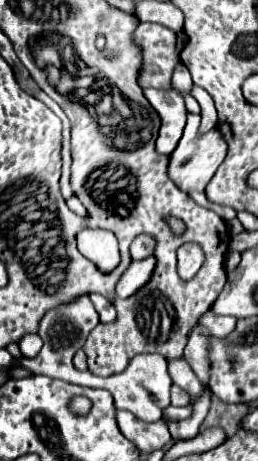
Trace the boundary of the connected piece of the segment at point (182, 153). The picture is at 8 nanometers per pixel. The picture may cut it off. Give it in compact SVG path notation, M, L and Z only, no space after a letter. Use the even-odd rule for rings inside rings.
M188 113L184 136L182 136L180 142L178 142L178 148L172 152L172 160L170 160L170 170L168 170L168 174L170 174L172 180L176 180L178 186L184 186L184 192L190 194L200 206L210 208L210 210L216 212L228 223L237 215L237 212L233 208L208 202L206 192L204 192L206 184L208 184L210 178L216 174L218 166L224 162L226 150L228 150L228 144L226 144L226 140L222 138L222 134L220 134L216 128L212 128L212 130L208 130L208 132L202 134L202 132L200 132L200 115Z

